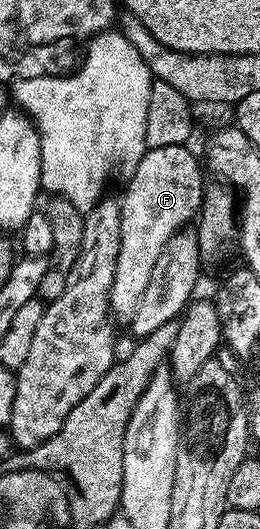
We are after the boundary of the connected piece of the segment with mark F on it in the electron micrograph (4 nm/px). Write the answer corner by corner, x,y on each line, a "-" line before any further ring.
188,145
146,149
135,172
128,175
129,187
119,198
121,239
109,297
112,317
118,323
132,323
135,308
139,308
139,300
143,300
143,288
147,288
147,280
151,280
151,272
155,269
155,260
159,260
159,252
167,248
167,240
171,240
177,230
186,229
198,217
203,181
201,166
189,149

